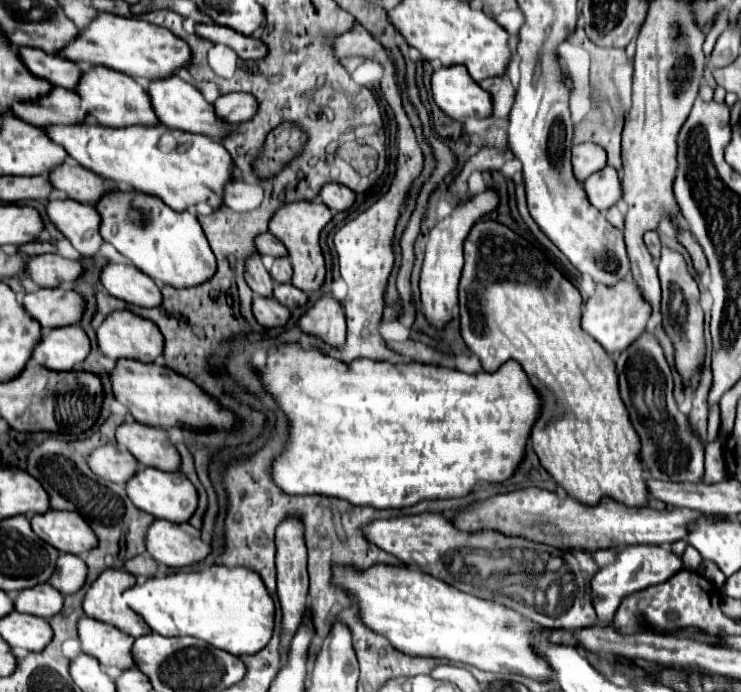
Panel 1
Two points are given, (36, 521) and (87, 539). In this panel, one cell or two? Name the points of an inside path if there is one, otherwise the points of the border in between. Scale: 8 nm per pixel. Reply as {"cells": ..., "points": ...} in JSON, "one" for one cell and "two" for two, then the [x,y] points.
{"cells":"one","points":[[49,521],[55,514]]}

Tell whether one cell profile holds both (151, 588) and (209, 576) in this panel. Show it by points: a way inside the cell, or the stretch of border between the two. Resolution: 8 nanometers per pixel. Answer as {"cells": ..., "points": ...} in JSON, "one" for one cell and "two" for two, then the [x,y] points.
{"cells":"one","points":[[204,582]]}

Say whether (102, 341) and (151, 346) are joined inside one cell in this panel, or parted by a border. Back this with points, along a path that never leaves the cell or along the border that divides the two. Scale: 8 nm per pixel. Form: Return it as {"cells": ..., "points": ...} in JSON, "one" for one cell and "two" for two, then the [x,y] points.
{"cells":"one","points":[[141,351]]}

